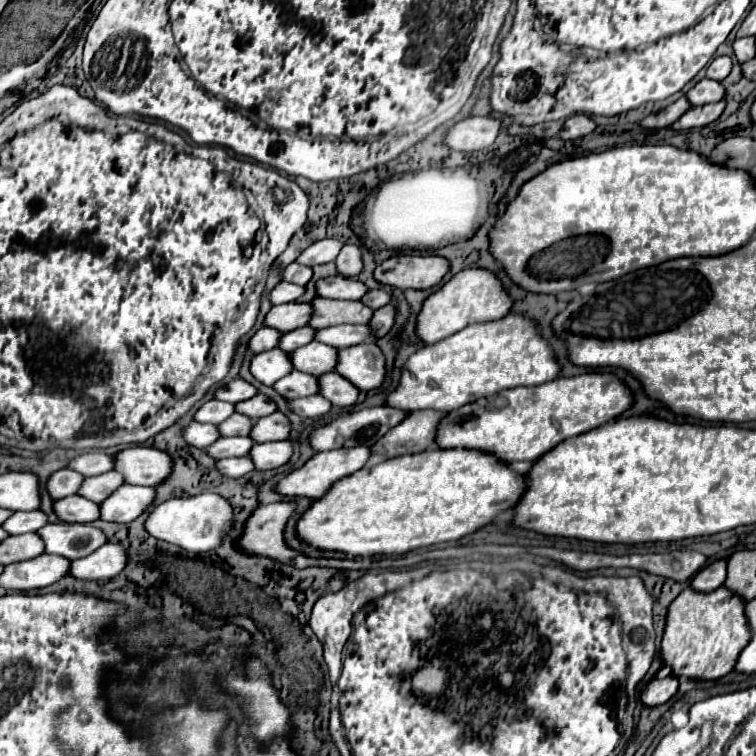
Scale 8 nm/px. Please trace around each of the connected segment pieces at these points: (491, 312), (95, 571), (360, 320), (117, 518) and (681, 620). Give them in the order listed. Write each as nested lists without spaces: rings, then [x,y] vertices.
[[[481,268],[461,270],[423,302],[423,308],[417,314],[415,334],[425,344],[435,344],[441,338],[447,338],[469,324],[499,320],[501,316],[509,314],[511,304],[513,300],[507,296],[501,282],[489,270],[481,270]]]
[[[105,544],[93,554],[73,560],[69,576],[77,580],[109,580],[117,576],[127,564],[127,550],[119,544]]]
[[[317,296],[309,304],[313,306],[313,318],[309,320],[309,326],[317,330],[339,324],[369,324],[373,316],[373,310],[361,302],[327,300]]]
[[[123,484],[105,502],[101,502],[101,520],[107,522],[133,522],[155,498],[153,488]]]
[[[723,586],[709,594],[685,588],[669,606],[659,650],[659,656],[663,664],[671,668],[671,674],[675,678],[689,680],[717,680],[729,674],[739,658],[739,652],[751,638],[743,606],[743,600]]]

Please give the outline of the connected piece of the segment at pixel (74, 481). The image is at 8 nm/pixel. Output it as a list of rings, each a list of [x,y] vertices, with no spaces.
[[[63,468],[63,470],[57,470],[53,472],[47,482],[45,482],[45,488],[47,488],[47,494],[53,498],[53,500],[59,500],[59,498],[65,498],[65,496],[71,496],[79,490],[83,482],[83,476],[77,474],[75,470],[71,468]]]

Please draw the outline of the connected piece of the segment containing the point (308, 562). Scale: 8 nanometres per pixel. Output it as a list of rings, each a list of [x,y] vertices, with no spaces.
[[[277,502],[277,504],[267,504],[267,506],[257,506],[257,510],[253,510],[253,514],[247,518],[245,530],[241,534],[241,538],[237,540],[239,550],[243,550],[245,554],[253,554],[253,556],[265,556],[283,564],[293,564],[295,568],[309,568],[309,566],[319,566],[319,568],[347,568],[347,564],[343,560],[329,560],[329,558],[309,558],[303,556],[291,548],[287,548],[285,540],[283,540],[283,528],[287,518],[291,516],[291,512],[295,510],[293,502]]]

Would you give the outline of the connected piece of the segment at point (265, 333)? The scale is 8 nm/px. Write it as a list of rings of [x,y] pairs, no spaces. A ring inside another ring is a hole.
[[[259,328],[259,330],[251,336],[251,340],[247,342],[247,346],[249,346],[249,350],[255,352],[255,354],[257,354],[257,352],[271,350],[271,348],[277,346],[281,334],[283,334],[283,332],[273,330],[273,328]]]

